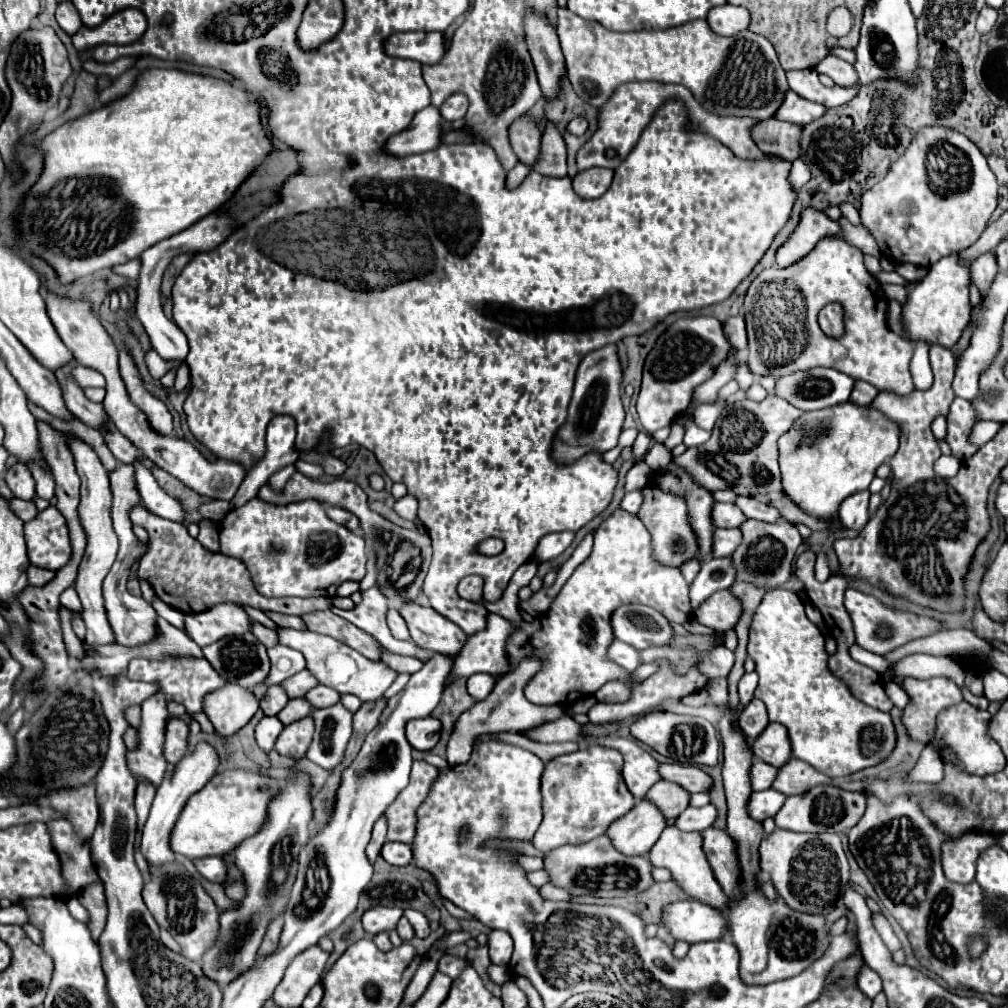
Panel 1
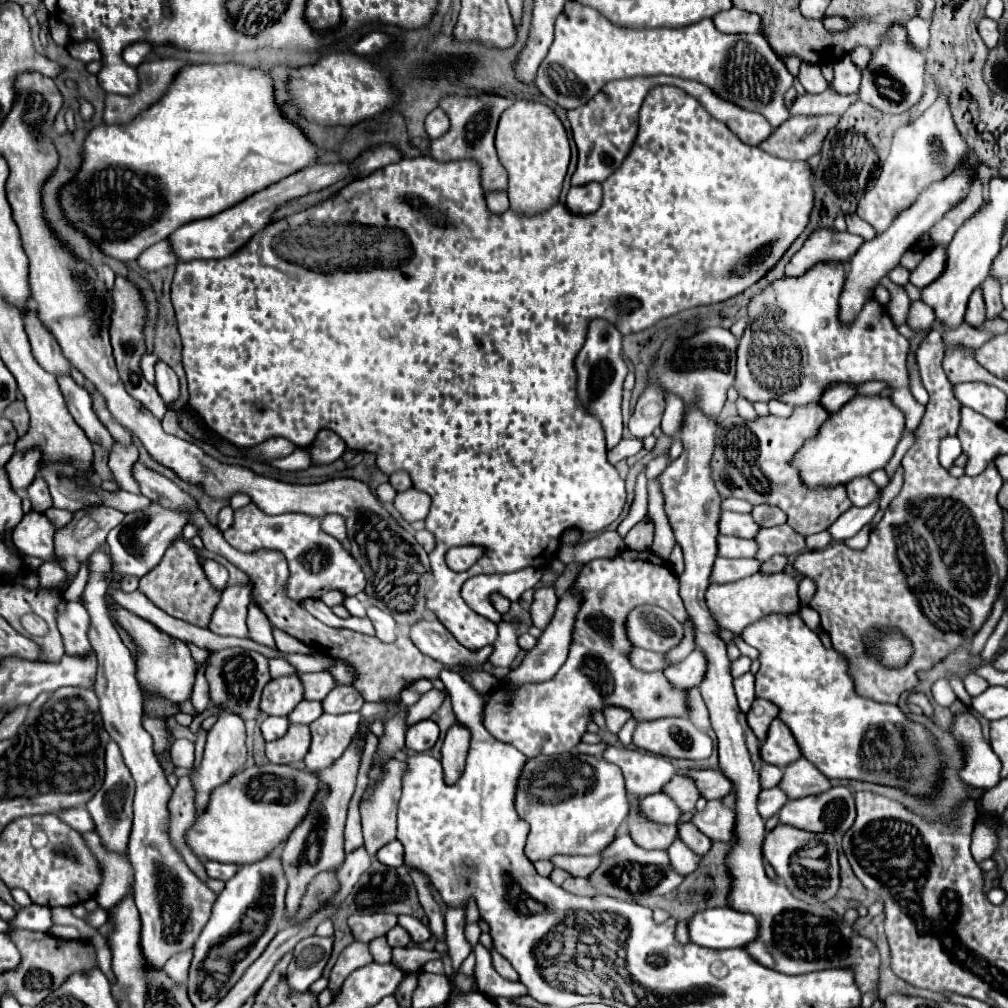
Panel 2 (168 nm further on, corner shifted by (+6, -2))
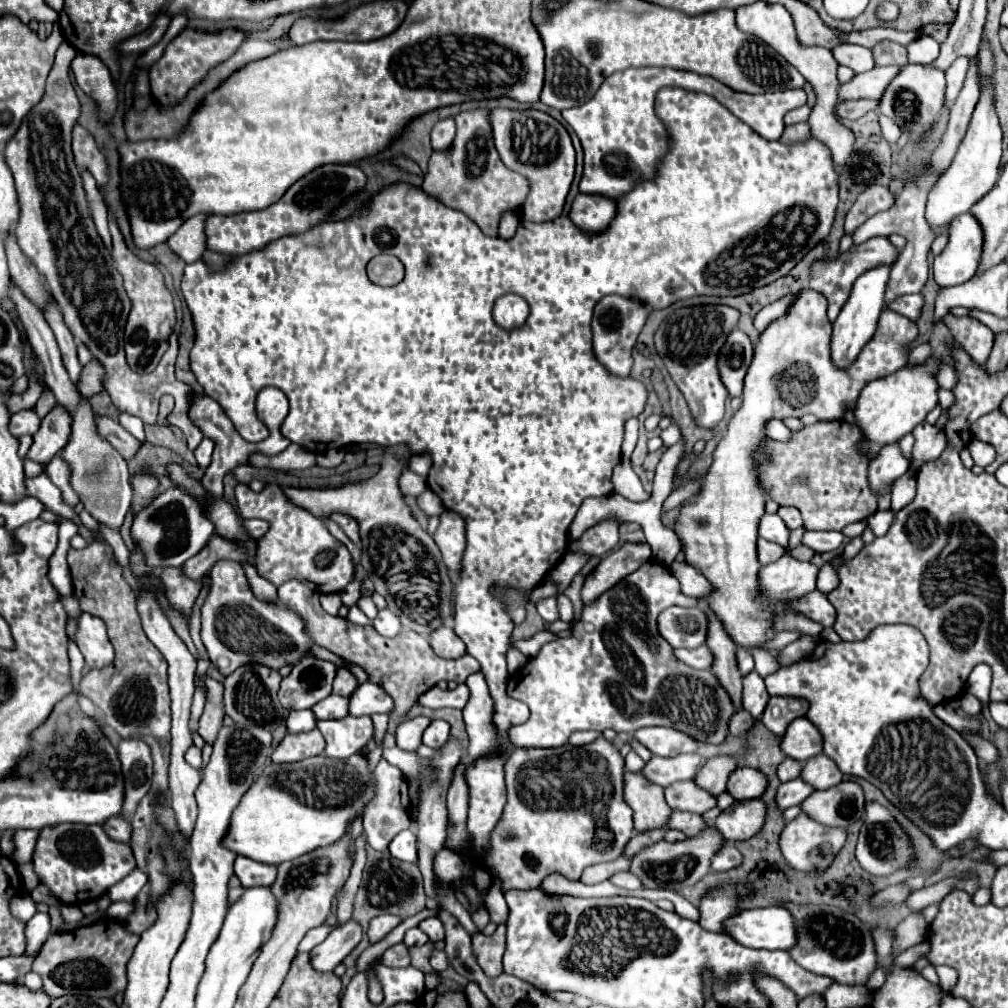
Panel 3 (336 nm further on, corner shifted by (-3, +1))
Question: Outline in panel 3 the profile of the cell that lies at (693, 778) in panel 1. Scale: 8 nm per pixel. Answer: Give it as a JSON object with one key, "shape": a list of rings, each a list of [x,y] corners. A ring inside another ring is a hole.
{"shape":[[[743,767],[743,769],[735,769],[729,775],[727,793],[737,801],[755,799],[765,791],[765,785],[767,785],[767,781],[765,781],[763,773],[749,769],[749,767]]]}

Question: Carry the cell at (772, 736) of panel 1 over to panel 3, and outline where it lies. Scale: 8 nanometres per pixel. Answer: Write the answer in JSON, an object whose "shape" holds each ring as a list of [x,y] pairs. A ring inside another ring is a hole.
{"shape":[[[805,717],[795,719],[793,723],[789,723],[783,739],[781,739],[781,751],[797,761],[807,761],[813,755],[819,755],[823,749],[823,739],[817,731],[815,725],[811,725],[811,721],[807,721]]]}

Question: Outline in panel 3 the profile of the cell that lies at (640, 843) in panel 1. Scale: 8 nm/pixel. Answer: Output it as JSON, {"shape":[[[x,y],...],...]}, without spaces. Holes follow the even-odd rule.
{"shape":[[[679,781],[665,789],[665,801],[671,809],[689,811],[703,815],[707,809],[715,807],[715,797],[699,789],[693,781]]]}

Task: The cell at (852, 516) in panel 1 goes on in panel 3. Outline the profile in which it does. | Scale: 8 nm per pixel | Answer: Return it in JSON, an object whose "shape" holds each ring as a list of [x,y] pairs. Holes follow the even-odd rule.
{"shape":[[[889,445],[869,461],[869,485],[877,495],[879,509],[891,507],[889,485],[909,469],[909,461],[901,455],[899,445]]]}

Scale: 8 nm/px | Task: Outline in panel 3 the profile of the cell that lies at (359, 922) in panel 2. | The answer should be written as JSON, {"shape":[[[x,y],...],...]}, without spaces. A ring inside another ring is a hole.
{"shape":[[[381,915],[381,917],[373,917],[373,921],[369,921],[369,929],[367,929],[367,937],[371,943],[381,941],[391,929],[395,929],[401,923],[401,917],[393,917],[393,915]]]}

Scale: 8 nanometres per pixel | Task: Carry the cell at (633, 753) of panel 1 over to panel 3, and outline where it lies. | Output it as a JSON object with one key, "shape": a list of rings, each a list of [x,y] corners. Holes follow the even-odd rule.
{"shape":[[[689,753],[689,755],[677,755],[677,757],[651,757],[647,761],[647,765],[639,771],[643,777],[647,777],[649,781],[653,781],[655,785],[667,787],[675,781],[685,781],[685,779],[693,779],[697,769],[705,763],[703,757],[699,757],[697,753]]]}

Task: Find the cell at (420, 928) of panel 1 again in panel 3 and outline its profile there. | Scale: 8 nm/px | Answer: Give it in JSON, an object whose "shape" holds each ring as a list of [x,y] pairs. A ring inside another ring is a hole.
{"shape":[[[427,917],[419,923],[419,927],[423,929],[425,935],[429,935],[429,939],[435,943],[435,941],[441,941],[445,935],[443,935],[443,925],[439,921],[439,917]]]}

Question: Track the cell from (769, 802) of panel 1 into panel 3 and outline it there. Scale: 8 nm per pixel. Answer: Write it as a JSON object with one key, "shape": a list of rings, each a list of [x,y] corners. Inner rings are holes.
{"shape":[[[793,779],[789,783],[781,783],[779,789],[777,789],[777,807],[783,811],[787,807],[793,807],[793,805],[801,805],[809,795],[813,793],[813,787],[807,785],[805,781],[801,779]]]}

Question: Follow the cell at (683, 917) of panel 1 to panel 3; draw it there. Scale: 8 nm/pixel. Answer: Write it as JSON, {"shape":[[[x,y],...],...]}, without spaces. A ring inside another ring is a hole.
{"shape":[[[783,907],[739,911],[723,921],[723,933],[753,949],[791,949],[795,945],[793,917]]]}

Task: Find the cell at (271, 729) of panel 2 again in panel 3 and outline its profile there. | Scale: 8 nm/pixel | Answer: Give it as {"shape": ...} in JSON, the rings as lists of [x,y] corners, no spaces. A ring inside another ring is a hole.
{"shape":[[[305,709],[305,711],[291,711],[287,717],[287,731],[289,733],[301,733],[301,731],[311,731],[315,727],[317,719],[315,715]]]}

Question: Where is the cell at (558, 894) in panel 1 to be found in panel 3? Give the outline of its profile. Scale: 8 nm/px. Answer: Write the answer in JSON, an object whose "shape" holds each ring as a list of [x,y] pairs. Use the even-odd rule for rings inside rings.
{"shape":[[[621,871],[621,873],[615,873],[615,877],[613,879],[609,879],[613,885],[617,885],[617,887],[621,887],[621,889],[641,889],[641,881],[637,879],[637,877],[633,877],[633,875],[629,875],[629,873],[625,873],[625,871]]]}

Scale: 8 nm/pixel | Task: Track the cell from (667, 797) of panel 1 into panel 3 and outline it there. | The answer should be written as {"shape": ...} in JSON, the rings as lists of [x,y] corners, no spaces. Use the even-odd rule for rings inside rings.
{"shape":[[[711,757],[707,759],[707,763],[697,771],[697,777],[693,779],[695,785],[701,785],[701,789],[705,789],[707,793],[719,795],[721,791],[725,791],[725,783],[729,773],[735,769],[735,759],[733,757]]]}

